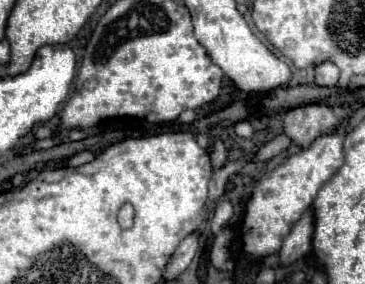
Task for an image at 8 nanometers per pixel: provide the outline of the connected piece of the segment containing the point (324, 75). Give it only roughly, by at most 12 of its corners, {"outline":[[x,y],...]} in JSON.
{"outline":[[332,62],[316,66],[318,86],[336,86],[340,70]]}

